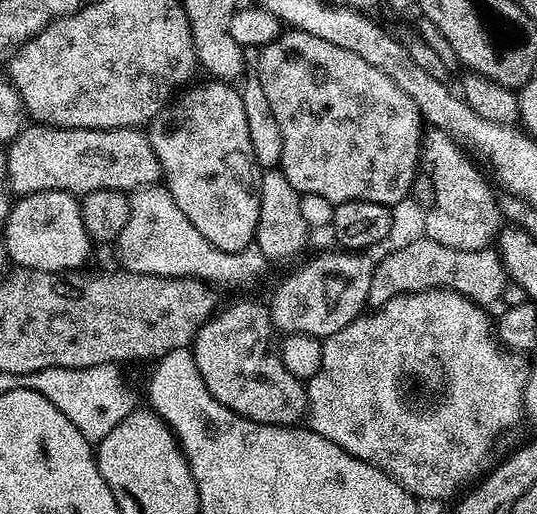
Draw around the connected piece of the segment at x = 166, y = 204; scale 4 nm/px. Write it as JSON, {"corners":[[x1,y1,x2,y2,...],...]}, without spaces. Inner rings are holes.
{"corners":[[166,186,142,187,140,191,130,192,129,198,129,222,125,224,125,229,121,229,121,237,113,244,115,255,119,258,118,266,122,270,174,279,202,279,205,283,220,285,219,283,247,283,269,267,269,261,254,245,246,247,244,251,222,251,205,241,205,237,197,233,193,221,189,221,189,217,185,217,185,213,177,209,177,201,173,201]]}

